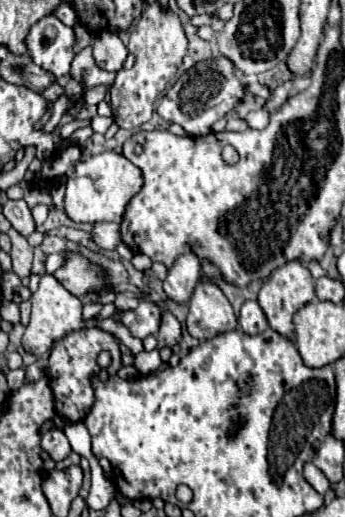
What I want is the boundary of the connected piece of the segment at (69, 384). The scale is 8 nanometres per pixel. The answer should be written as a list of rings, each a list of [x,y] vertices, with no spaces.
[[[93,327],[93,329],[81,329],[81,331],[69,331],[63,339],[55,341],[51,347],[49,355],[49,385],[53,391],[55,399],[55,411],[69,423],[79,423],[87,413],[91,411],[95,403],[95,393],[93,393],[93,375],[97,375],[101,369],[95,365],[97,355],[107,349],[113,357],[113,363],[109,367],[109,375],[115,375],[123,363],[121,363],[121,351],[119,351],[119,341],[111,333]]]

